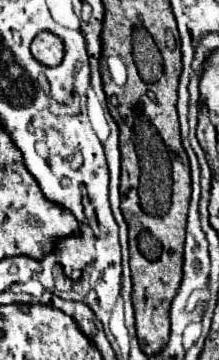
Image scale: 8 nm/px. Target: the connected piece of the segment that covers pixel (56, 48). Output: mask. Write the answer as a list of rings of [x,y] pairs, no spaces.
[[[39,32],[31,44],[31,54],[43,66],[57,66],[63,60],[63,40],[51,32]]]

